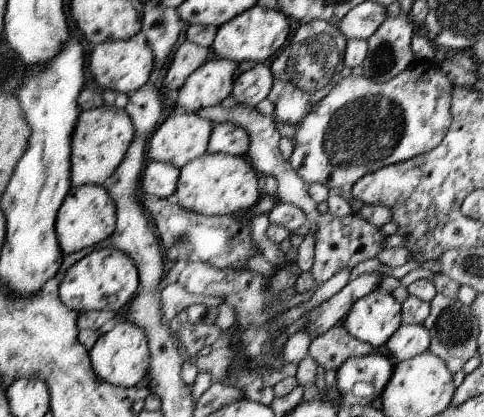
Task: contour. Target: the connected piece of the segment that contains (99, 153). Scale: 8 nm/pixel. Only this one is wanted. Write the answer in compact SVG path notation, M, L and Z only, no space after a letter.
M106 106L82 110L71 138L70 164L73 187L84 185L106 186L116 172L134 140L134 124L125 108Z

